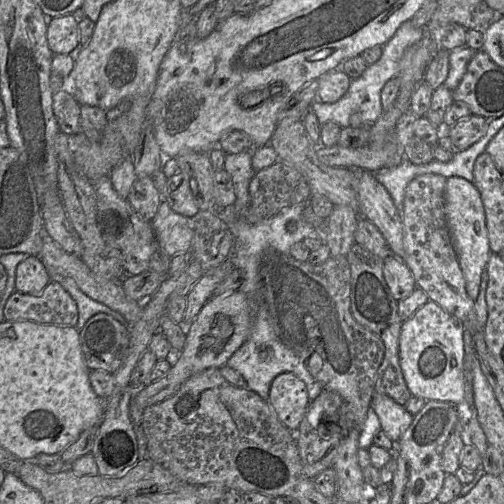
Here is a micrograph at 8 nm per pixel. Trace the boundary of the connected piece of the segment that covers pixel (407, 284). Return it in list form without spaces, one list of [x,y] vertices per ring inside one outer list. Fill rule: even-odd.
[[[395,255],[384,259],[383,273],[387,285],[397,301],[408,297],[417,287],[408,266]]]

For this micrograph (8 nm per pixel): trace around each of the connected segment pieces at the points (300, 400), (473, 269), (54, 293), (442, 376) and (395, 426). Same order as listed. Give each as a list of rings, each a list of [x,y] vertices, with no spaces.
[[[283,372],[272,381],[269,403],[290,431],[297,431],[310,405],[306,384],[295,374]]]
[[[457,176],[447,178],[445,213],[451,243],[465,279],[466,291],[469,297],[475,301],[480,290],[482,272],[487,267],[492,252],[489,245],[484,206],[480,193],[472,182]]]
[[[51,281],[40,295],[14,292],[5,305],[4,316],[6,321],[75,327],[79,313],[71,295],[59,283]]]
[[[430,300],[402,323],[399,358],[403,376],[412,396],[460,405],[464,401],[465,325]]]
[[[382,393],[373,395],[371,407],[379,418],[381,429],[394,443],[400,439],[414,417],[403,405]]]

